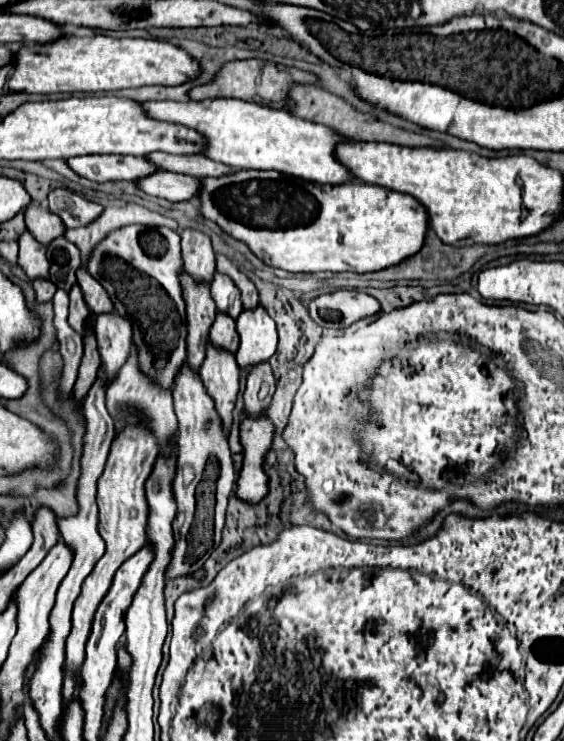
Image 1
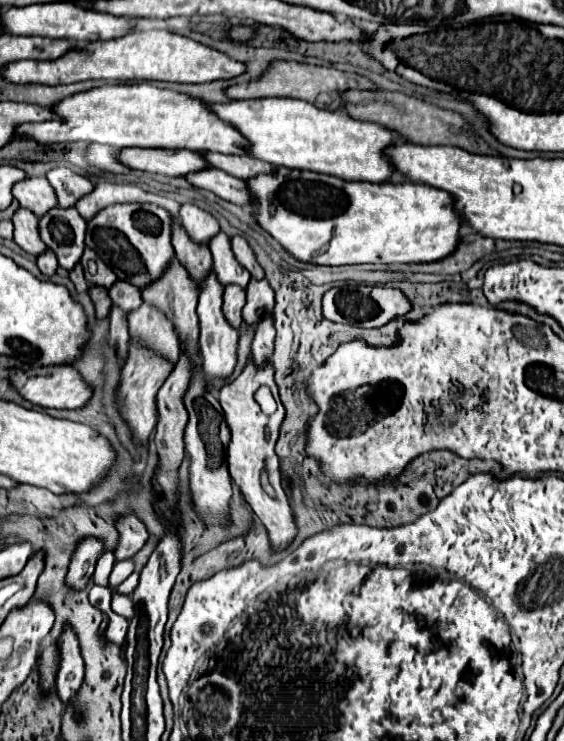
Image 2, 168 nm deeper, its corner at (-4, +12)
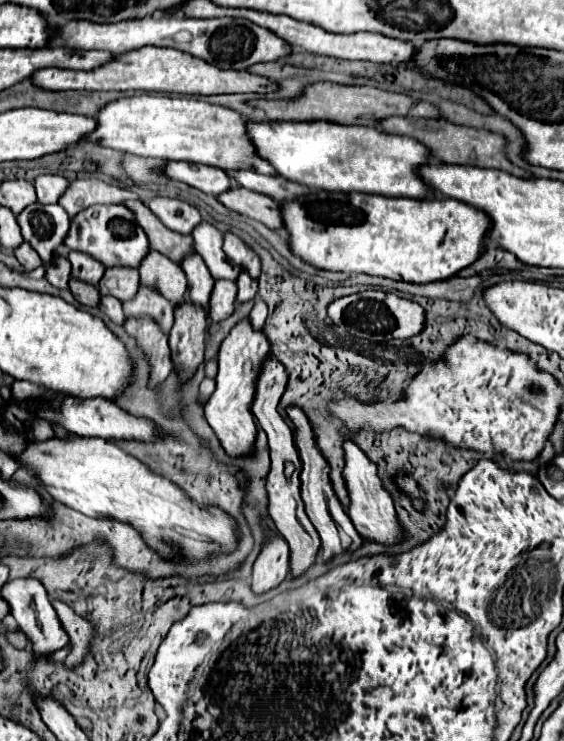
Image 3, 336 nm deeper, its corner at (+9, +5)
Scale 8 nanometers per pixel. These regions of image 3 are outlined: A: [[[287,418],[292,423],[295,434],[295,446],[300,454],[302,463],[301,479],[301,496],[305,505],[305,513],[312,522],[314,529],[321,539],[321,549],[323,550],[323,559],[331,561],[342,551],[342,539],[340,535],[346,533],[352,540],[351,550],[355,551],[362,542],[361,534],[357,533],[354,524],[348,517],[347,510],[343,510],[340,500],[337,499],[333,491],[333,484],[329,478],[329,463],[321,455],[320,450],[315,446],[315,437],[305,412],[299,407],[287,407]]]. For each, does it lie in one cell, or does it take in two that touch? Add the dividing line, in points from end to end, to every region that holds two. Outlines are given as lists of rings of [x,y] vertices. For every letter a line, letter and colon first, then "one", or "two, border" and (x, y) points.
A: one

